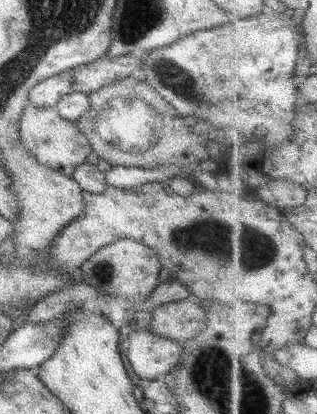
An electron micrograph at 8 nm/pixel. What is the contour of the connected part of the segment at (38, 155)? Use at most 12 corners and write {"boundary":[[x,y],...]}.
{"boundary":[[27,102],[19,138],[37,163],[71,177],[88,140],[54,106]]}

